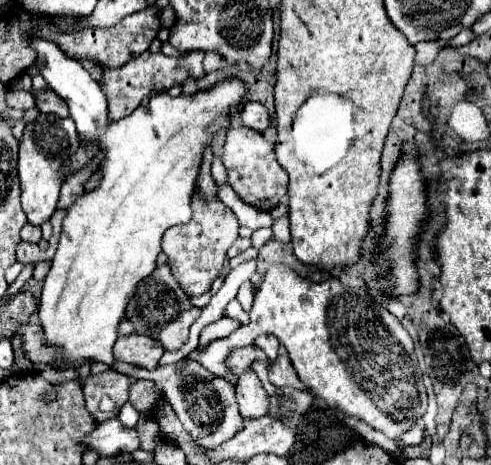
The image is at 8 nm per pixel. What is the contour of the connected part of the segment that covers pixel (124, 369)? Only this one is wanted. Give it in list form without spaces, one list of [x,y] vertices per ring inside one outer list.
[[[184,357],[178,363],[162,365],[162,367],[156,367],[151,371],[115,361],[111,369],[138,380],[154,381],[156,387],[160,389],[160,393],[168,399],[168,403],[176,411],[184,429],[202,447],[214,449],[220,443],[228,441],[236,431],[242,429],[242,417],[238,413],[238,405],[236,405],[236,397],[234,397],[234,385],[230,385],[230,381],[226,381],[224,377],[218,377],[218,375],[210,373],[198,361],[192,361],[192,359]]]

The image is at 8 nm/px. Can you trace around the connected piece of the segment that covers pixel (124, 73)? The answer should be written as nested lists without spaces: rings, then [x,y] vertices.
[[[144,51],[136,59],[130,59],[124,67],[118,67],[118,69],[102,67],[100,87],[108,99],[108,119],[116,121],[122,115],[130,115],[142,103],[144,97],[150,97],[174,85],[182,85],[186,79],[194,79],[194,81],[202,79],[204,77],[204,71],[202,71],[204,55],[206,55],[204,51],[190,51],[182,57],[166,57],[162,53]]]

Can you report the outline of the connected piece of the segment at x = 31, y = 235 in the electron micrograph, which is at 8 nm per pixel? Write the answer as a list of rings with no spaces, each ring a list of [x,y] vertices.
[[[26,223],[26,225],[22,227],[20,235],[22,235],[22,241],[30,241],[30,243],[38,243],[38,239],[42,237],[42,235],[40,235],[40,227],[32,227],[30,223]]]

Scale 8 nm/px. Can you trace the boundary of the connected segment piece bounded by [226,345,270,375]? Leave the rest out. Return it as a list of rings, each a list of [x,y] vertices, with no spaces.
[[[248,345],[242,349],[232,349],[230,355],[226,357],[226,367],[230,367],[232,375],[242,375],[242,371],[248,369],[254,359],[262,359],[270,363],[270,359],[262,353],[262,349],[258,349],[256,345]]]

